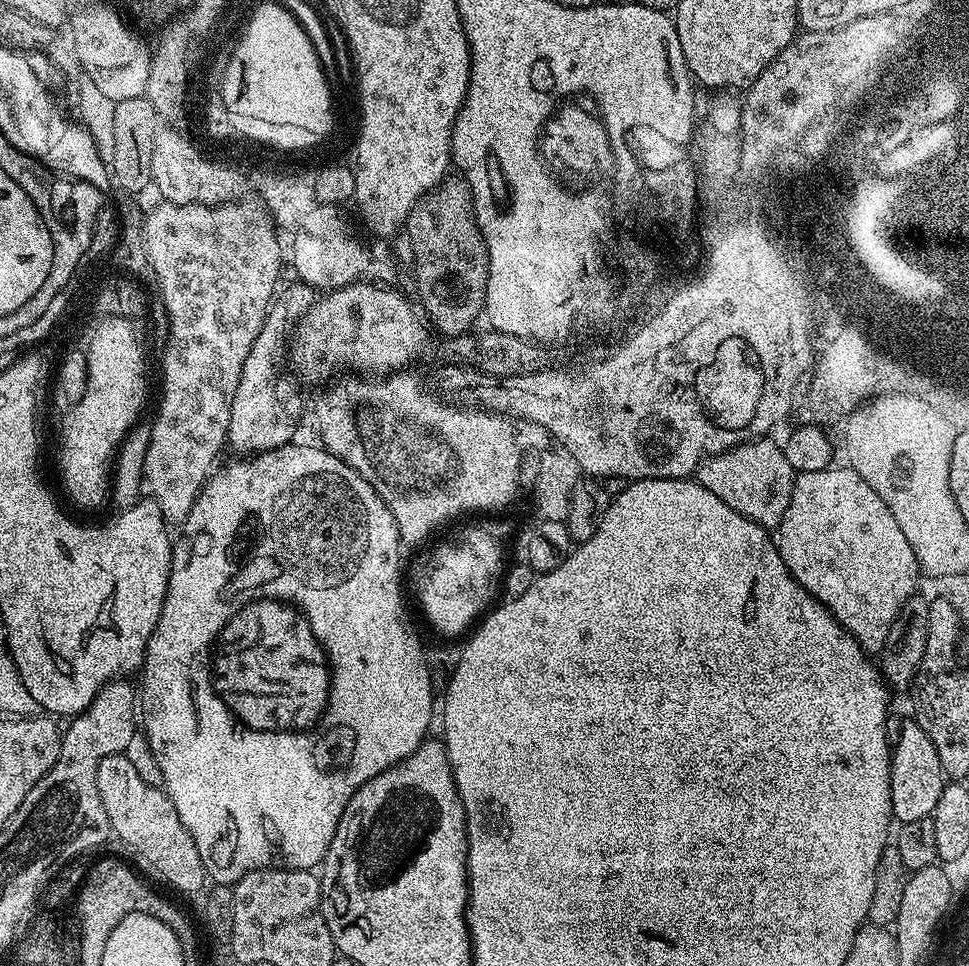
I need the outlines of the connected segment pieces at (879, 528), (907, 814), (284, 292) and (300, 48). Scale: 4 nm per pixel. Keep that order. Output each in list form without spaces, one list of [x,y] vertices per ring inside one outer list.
[[[829,466],[822,470],[814,470],[813,473],[799,473],[794,482],[794,490],[790,498],[790,506],[786,508],[786,514],[782,518],[778,529],[778,547],[780,549],[780,557],[782,562],[786,562],[788,572],[801,586],[812,595],[820,604],[824,604],[830,610],[830,614],[839,622],[849,634],[859,642],[860,647],[869,654],[876,654],[881,651],[886,642],[886,634],[890,634],[890,626],[894,622],[894,618],[898,618],[898,614],[902,610],[902,606],[917,595],[918,588],[916,583],[922,580],[920,571],[920,563],[916,561],[914,550],[910,546],[910,542],[906,542],[906,534],[902,534],[898,522],[894,522],[894,514],[890,514],[890,510],[886,506],[886,502],[882,502],[882,498],[878,498],[878,494],[874,494],[874,490],[865,480],[859,476],[850,466],[844,468],[836,468]]]
[[[908,718],[901,723],[898,742],[891,745],[891,750],[890,802],[893,817],[900,824],[905,824],[931,816],[938,806],[938,798],[942,798],[946,783],[942,762],[938,762],[938,750],[934,750],[934,742],[930,742],[926,730],[922,730],[922,726],[915,719]]]
[[[299,278],[293,281],[293,284],[288,284],[285,288],[283,285],[277,291],[268,309],[268,317],[264,319],[262,330],[258,338],[254,338],[250,354],[246,354],[246,366],[242,366],[242,378],[234,394],[234,402],[230,406],[226,444],[229,449],[232,447],[236,451],[233,453],[255,454],[293,443],[295,436],[292,435],[300,424],[300,415],[306,412],[306,404],[304,408],[304,400],[300,397],[301,385],[280,369],[280,363],[283,360],[285,363],[286,349],[290,344],[289,336],[310,302],[317,299],[318,292]]]
[[[279,4],[276,8],[260,8],[260,12],[256,12],[252,28],[248,28],[244,36],[244,44],[236,51],[236,60],[228,67],[224,96],[228,96],[228,104],[232,104],[236,112],[244,112],[244,116],[264,116],[264,120],[284,120],[284,124],[301,124],[304,128],[316,128],[316,132],[324,132],[326,128],[332,132],[332,92],[328,89],[328,80],[314,46],[310,46],[310,38],[306,38],[306,30]]]

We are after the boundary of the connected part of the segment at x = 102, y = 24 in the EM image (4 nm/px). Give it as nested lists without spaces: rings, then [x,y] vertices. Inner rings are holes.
[[[96,4],[73,15],[70,43],[76,50],[81,69],[92,77],[94,86],[106,94],[106,98],[120,101],[145,95],[150,78],[152,52],[147,39],[128,24],[112,8]]]

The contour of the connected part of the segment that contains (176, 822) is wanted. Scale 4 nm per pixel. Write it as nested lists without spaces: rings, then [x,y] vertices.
[[[115,752],[106,758],[102,758],[102,762],[98,762],[98,798],[102,798],[102,806],[106,806],[106,818],[108,819],[108,827],[124,844],[129,844],[146,863],[150,864],[168,884],[173,884],[180,892],[196,892],[203,886],[206,881],[206,869],[204,860],[198,854],[198,846],[194,846],[194,838],[182,826],[182,822],[178,818],[178,810],[174,810],[174,802],[168,797],[163,787],[148,784],[142,778],[142,774],[138,774],[138,770],[134,770],[134,765],[130,763],[130,758],[126,758],[124,753]]]

